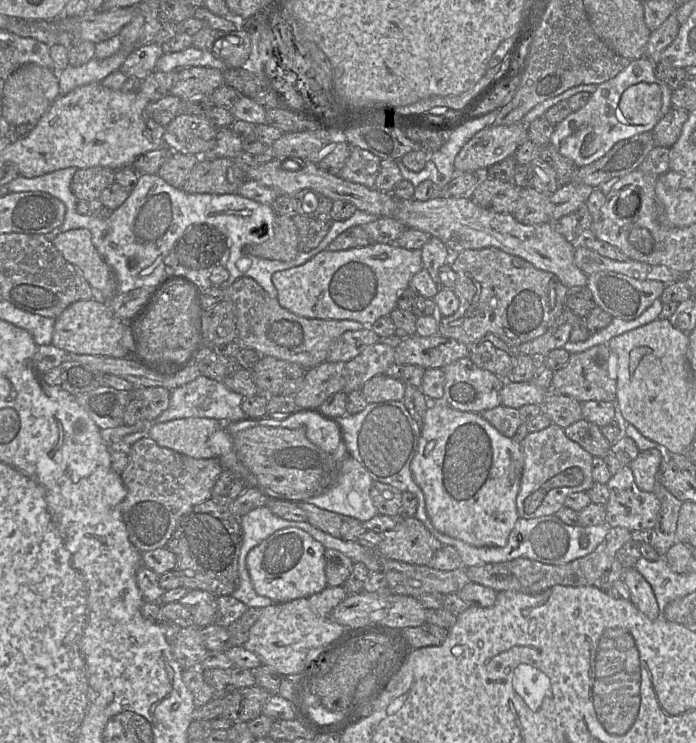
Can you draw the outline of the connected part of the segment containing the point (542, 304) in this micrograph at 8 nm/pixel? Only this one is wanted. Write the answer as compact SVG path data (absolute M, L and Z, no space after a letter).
M498 248L467 249L452 254L449 264L456 273L453 291L459 299L459 307L453 315L439 317L438 333L446 338L470 346L486 334L493 334L510 349L516 350L543 335L565 307L569 289L554 274L537 269L526 260Z

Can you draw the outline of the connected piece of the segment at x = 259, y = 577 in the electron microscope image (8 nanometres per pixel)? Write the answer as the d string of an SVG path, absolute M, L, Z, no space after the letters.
M287 527L276 531L247 555L246 564L254 590L274 603L289 602L321 592L328 586L325 551L320 542L301 528Z

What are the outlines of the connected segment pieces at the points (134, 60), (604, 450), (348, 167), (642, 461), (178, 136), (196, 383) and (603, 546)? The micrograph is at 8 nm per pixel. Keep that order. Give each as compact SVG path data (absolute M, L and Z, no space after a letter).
M149 43L130 52L120 70L125 75L142 81L155 71L156 63L162 55L161 45Z
M583 418L564 428L564 432L592 456L604 458L611 450L611 444L604 437L601 428Z
M351 146L346 163L338 176L346 181L372 188L380 169L380 161L381 159L373 153Z
M651 448L640 451L638 456L630 463L630 468L639 489L645 492L652 492L655 482L658 480L658 472L664 454Z
M179 114L165 127L164 145L172 152L201 157L217 129L205 116Z
M200 375L191 382L171 390L168 408L153 421L146 423L152 426L155 423L193 417L212 418L224 423L243 420L247 418L241 408L243 400L242 395L228 389L222 382Z
M610 528L604 540L590 554L575 559L565 565L545 564L528 558L518 558L508 561L508 569L520 581L530 594L539 594L553 586L597 586L601 575L611 566L617 551L631 540L631 532L625 528Z

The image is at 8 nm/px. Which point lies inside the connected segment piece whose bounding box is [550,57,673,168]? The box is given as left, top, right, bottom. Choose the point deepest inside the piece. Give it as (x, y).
(586, 135)

